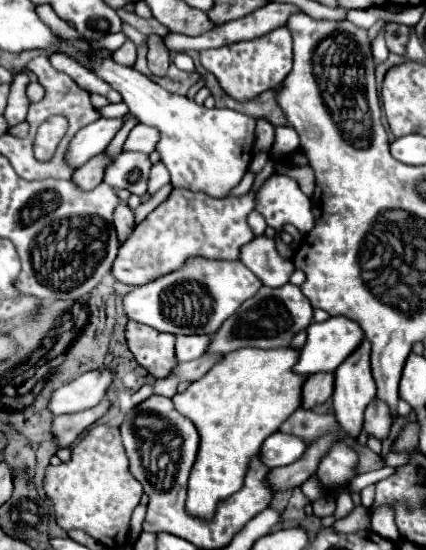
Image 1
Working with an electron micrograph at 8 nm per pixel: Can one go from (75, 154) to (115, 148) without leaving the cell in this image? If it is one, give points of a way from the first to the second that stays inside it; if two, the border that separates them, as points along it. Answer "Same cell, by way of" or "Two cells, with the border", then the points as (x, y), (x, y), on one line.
Two cells, with the border (104, 152), (106, 148), (109, 146), (114, 136), (116, 135), (116, 133), (118, 133), (118, 131), (122, 128), (125, 122)

